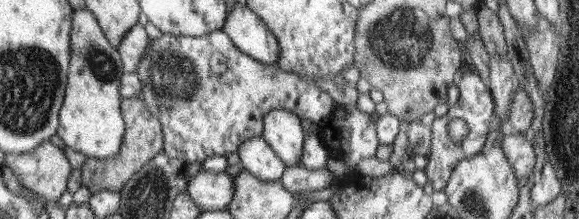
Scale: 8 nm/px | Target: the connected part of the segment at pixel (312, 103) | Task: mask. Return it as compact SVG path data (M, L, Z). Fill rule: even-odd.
M216 30L199 37L162 33L160 38L150 40L148 49L146 50L146 56L144 59L141 59L135 72L138 74L139 80L141 81L141 92L138 98L141 98L144 101L149 112L157 117L161 126L163 126L165 141L164 152L173 158L185 157L186 161L190 163L203 163L209 156L226 156L229 152L238 152L241 144L247 141L248 138L259 137L263 134L264 118L270 110L285 109L286 111L295 112L299 118L311 119L312 121L319 123L332 112L332 106L334 105L331 96L325 90L317 87L315 83L307 82L304 78L301 78L294 72L285 72L277 64L269 65L267 63L262 63L257 59L254 59L251 55L245 54L244 51L229 38L229 35L224 30Z

